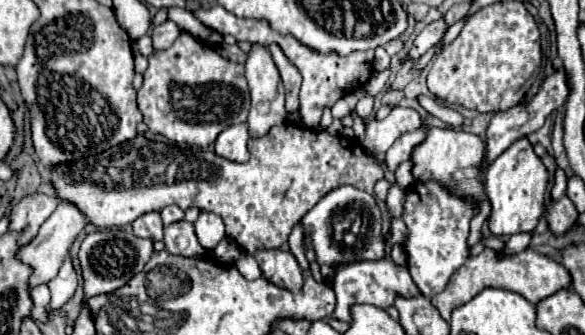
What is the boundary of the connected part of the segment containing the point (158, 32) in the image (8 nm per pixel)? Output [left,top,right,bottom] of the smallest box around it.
[151,20,181,50]

